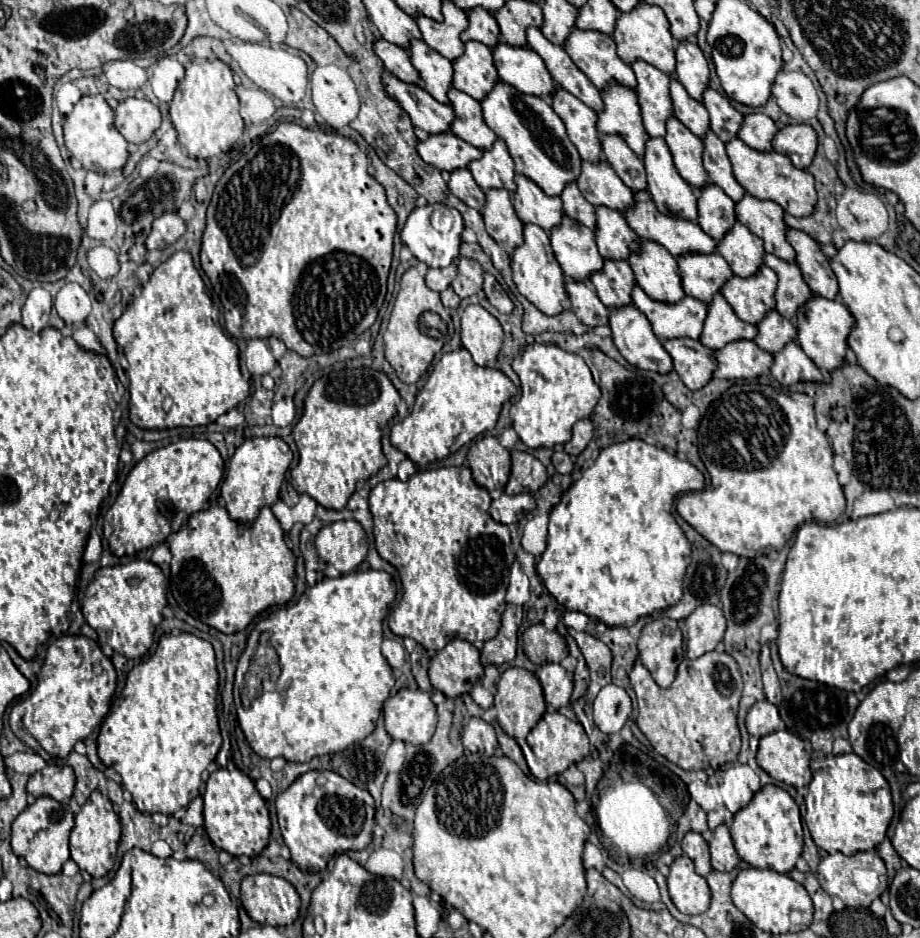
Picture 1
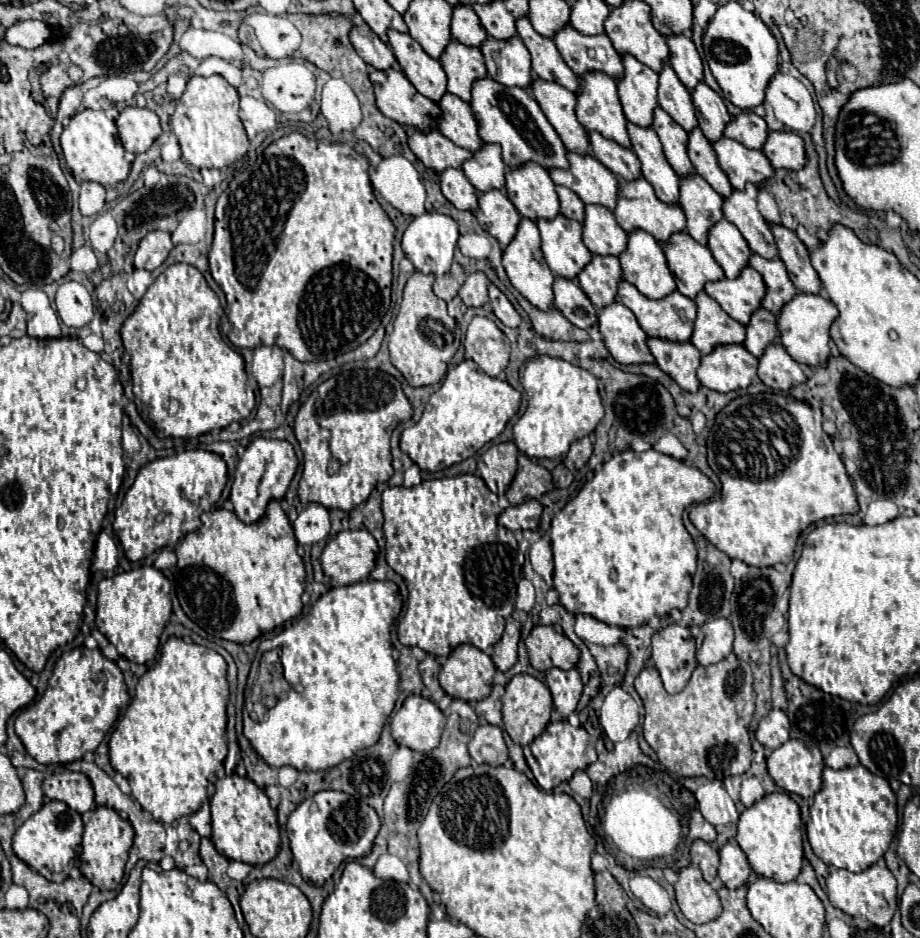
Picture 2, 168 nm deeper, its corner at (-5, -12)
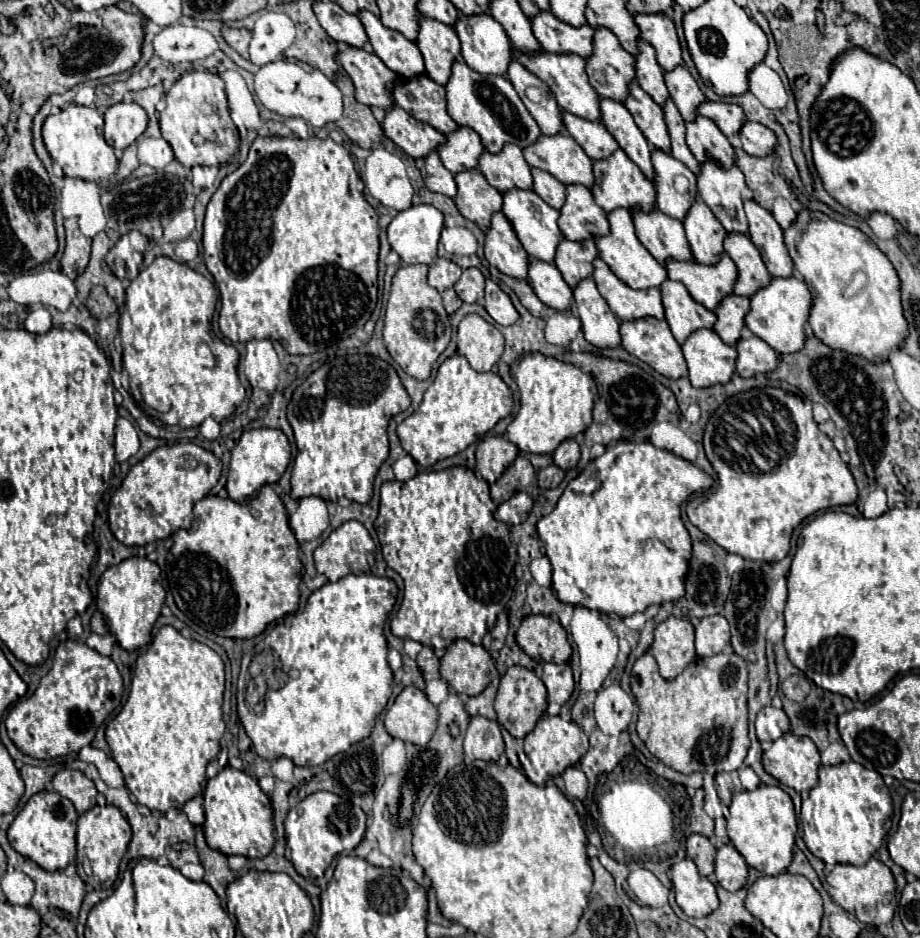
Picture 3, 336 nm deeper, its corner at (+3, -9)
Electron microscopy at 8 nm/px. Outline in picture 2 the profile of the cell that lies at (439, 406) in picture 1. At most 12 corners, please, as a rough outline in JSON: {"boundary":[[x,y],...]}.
{"boundary":[[472,360],[446,374],[400,448],[440,472],[494,440],[518,390]]}

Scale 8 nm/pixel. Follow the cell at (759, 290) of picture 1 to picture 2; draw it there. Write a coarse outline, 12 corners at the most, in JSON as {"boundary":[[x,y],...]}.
{"boundary":[[746,266],[734,280],[708,282],[704,292],[746,326],[760,308],[762,276]]}

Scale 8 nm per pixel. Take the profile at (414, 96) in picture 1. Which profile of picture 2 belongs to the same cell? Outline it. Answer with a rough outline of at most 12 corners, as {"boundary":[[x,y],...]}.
{"boundary":[[372,68],[376,106],[398,124],[430,130],[436,102],[400,70]]}

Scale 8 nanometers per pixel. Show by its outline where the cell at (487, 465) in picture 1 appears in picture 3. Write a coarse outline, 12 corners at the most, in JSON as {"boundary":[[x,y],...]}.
{"boundary":[[504,435],[476,449],[476,471],[492,485],[516,459]]}

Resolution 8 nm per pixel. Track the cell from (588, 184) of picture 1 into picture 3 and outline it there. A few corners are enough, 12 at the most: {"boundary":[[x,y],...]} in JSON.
{"boundary":[[568,133],[524,149],[564,185],[594,185],[592,161]]}

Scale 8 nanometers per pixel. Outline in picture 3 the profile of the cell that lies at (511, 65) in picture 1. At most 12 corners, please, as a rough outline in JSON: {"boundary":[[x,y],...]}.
{"boundary":[[460,15],[462,57],[478,73],[506,75],[512,45],[494,17]]}

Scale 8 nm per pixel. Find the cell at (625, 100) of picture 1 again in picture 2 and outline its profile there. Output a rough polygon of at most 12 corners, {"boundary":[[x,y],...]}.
{"boundary":[[578,76],[578,122],[630,148],[614,78]]}

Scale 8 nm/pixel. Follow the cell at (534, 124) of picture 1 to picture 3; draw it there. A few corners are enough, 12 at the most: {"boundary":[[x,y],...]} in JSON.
{"boundary":[[456,61],[448,115],[490,153],[542,135],[506,77]]}

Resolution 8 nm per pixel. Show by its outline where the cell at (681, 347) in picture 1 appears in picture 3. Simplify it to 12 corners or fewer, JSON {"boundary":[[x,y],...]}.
{"boundary":[[622,321],[622,347],[668,379],[688,375],[666,321]]}

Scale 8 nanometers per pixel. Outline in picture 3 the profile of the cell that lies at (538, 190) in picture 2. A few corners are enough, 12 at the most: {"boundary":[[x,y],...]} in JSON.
{"boundary":[[518,145],[484,151],[478,169],[500,193],[532,189]]}

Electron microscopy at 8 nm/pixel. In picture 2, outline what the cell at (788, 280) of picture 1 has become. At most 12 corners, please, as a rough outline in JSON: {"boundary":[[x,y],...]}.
{"boundary":[[752,254],[748,264],[764,278],[766,310],[794,298],[796,288],[780,258]]}

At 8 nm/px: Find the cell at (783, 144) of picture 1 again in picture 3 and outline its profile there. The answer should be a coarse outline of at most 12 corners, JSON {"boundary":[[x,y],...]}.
{"boundary":[[752,121],[740,131],[742,149],[768,157],[778,145],[772,129]]}

